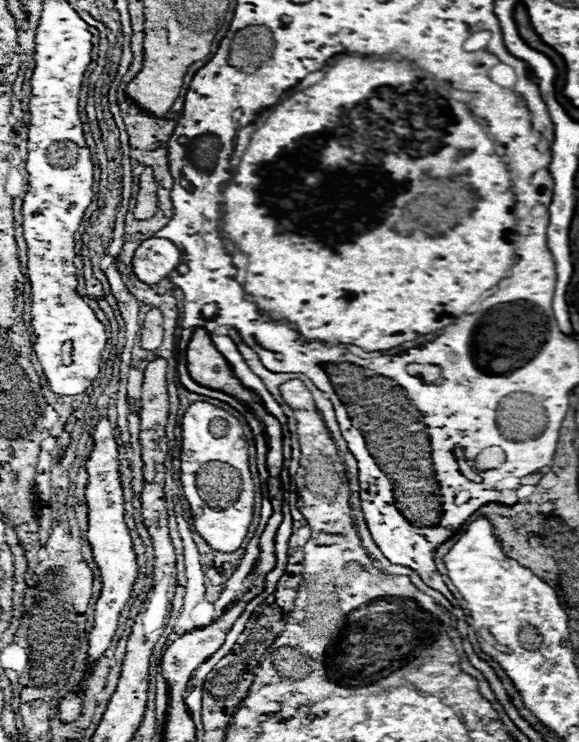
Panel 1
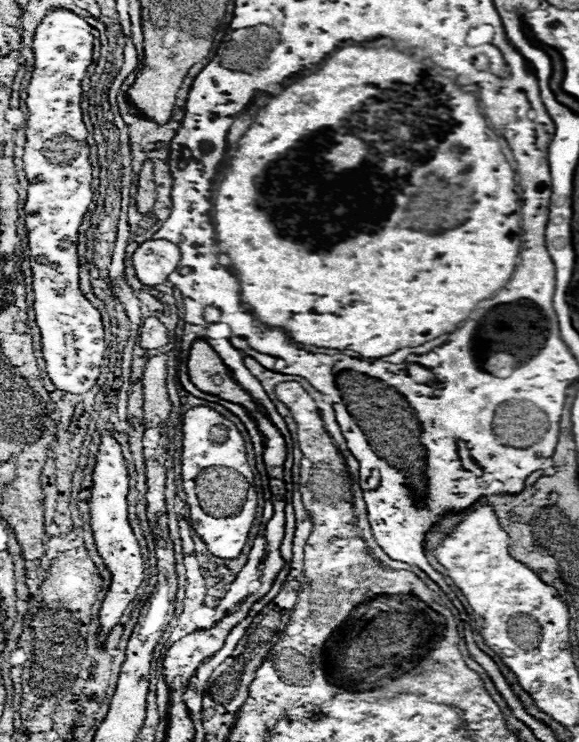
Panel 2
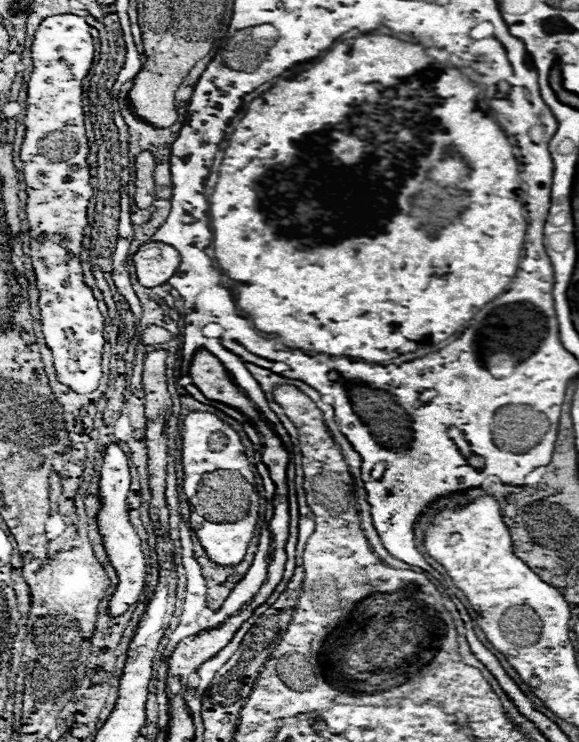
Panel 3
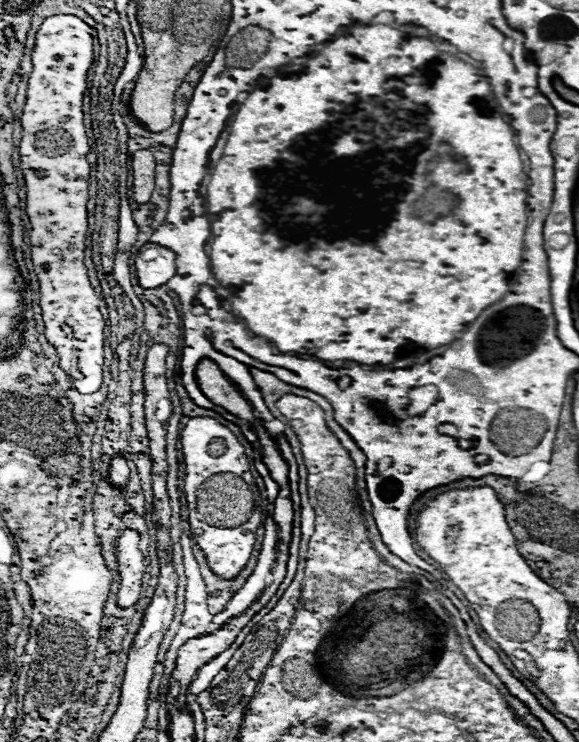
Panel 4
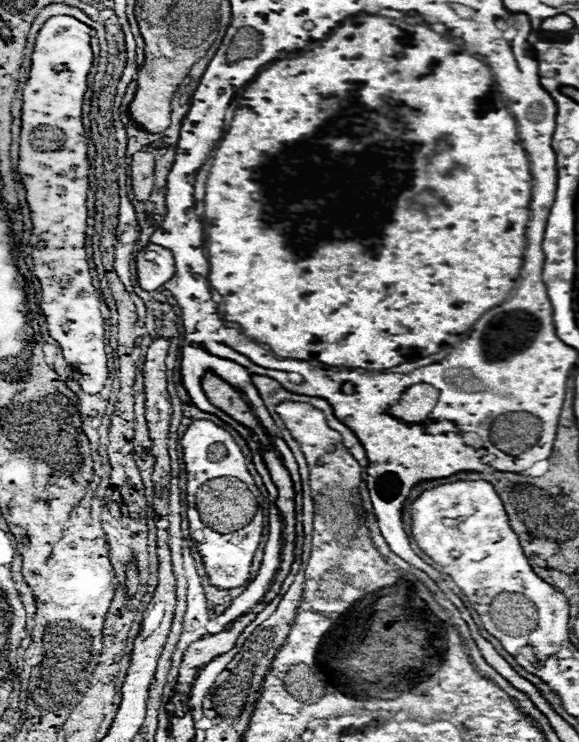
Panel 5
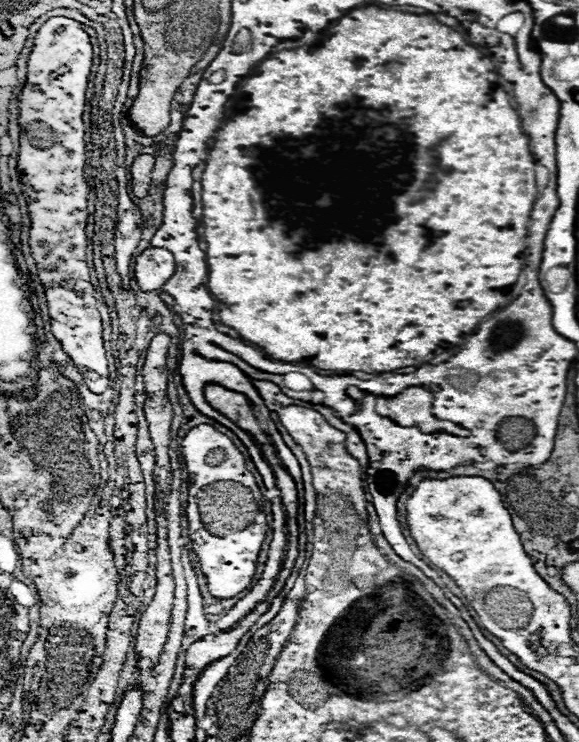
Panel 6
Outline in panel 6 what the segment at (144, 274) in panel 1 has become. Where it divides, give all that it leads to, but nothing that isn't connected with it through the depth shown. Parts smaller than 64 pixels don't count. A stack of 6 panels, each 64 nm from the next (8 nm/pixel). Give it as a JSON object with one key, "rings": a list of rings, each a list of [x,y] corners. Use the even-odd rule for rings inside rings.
{"rings":[[[148,248],[136,258],[136,282],[140,290],[160,290],[174,274],[174,256],[164,248]]]}

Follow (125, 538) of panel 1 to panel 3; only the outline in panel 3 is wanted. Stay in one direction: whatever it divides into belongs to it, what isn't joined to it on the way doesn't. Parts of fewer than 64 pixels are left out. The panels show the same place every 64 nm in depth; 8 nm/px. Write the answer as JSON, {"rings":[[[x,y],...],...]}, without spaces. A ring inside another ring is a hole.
{"rings":[[[108,446],[102,458],[102,474],[100,474],[100,498],[102,498],[102,510],[98,512],[100,520],[100,534],[104,536],[104,546],[110,558],[110,564],[118,572],[118,586],[114,596],[110,598],[110,614],[124,614],[132,604],[138,602],[140,592],[144,588],[144,554],[140,550],[140,538],[126,516],[126,496],[130,488],[130,468],[128,458],[120,450],[120,446]]]}

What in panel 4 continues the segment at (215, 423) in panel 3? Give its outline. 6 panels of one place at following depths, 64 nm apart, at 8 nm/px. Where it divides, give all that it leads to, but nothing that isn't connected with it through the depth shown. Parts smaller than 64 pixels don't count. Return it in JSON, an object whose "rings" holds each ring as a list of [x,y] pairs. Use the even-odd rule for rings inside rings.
{"rings":[[[190,418],[186,428],[180,434],[182,442],[182,454],[184,454],[184,464],[186,464],[186,480],[184,480],[184,490],[188,496],[188,504],[194,504],[196,500],[196,488],[208,480],[208,476],[220,476],[220,472],[232,472],[232,476],[240,476],[240,480],[248,480],[248,484],[254,484],[254,478],[250,474],[250,464],[244,454],[242,444],[238,438],[222,424],[218,424],[214,418]]]}

